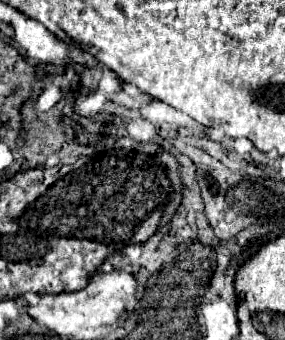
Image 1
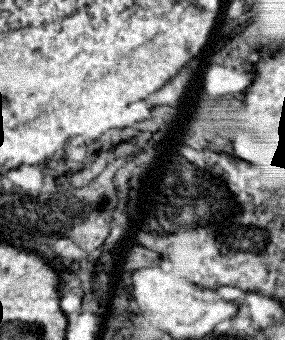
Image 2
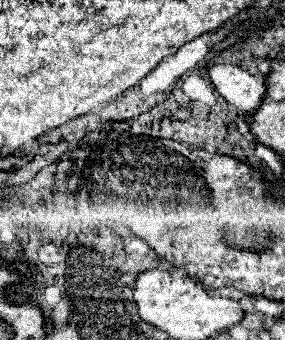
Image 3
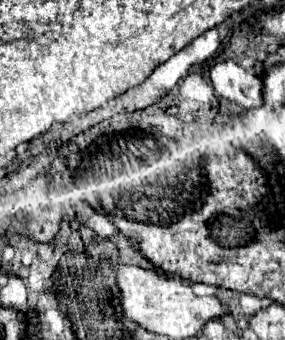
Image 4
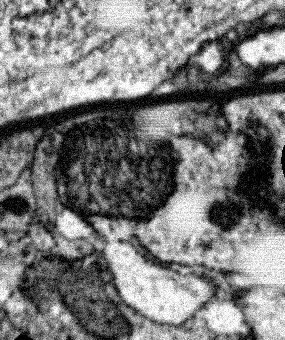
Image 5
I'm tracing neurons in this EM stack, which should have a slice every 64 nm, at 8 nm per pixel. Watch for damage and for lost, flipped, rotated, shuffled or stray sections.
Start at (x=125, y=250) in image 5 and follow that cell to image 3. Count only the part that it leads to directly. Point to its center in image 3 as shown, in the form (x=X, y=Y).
(x=180, y=305)

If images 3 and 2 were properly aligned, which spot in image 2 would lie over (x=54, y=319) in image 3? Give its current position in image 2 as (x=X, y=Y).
(x=68, y=325)

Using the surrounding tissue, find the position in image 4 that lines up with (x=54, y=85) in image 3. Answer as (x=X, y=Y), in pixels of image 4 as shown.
(x=58, y=87)

